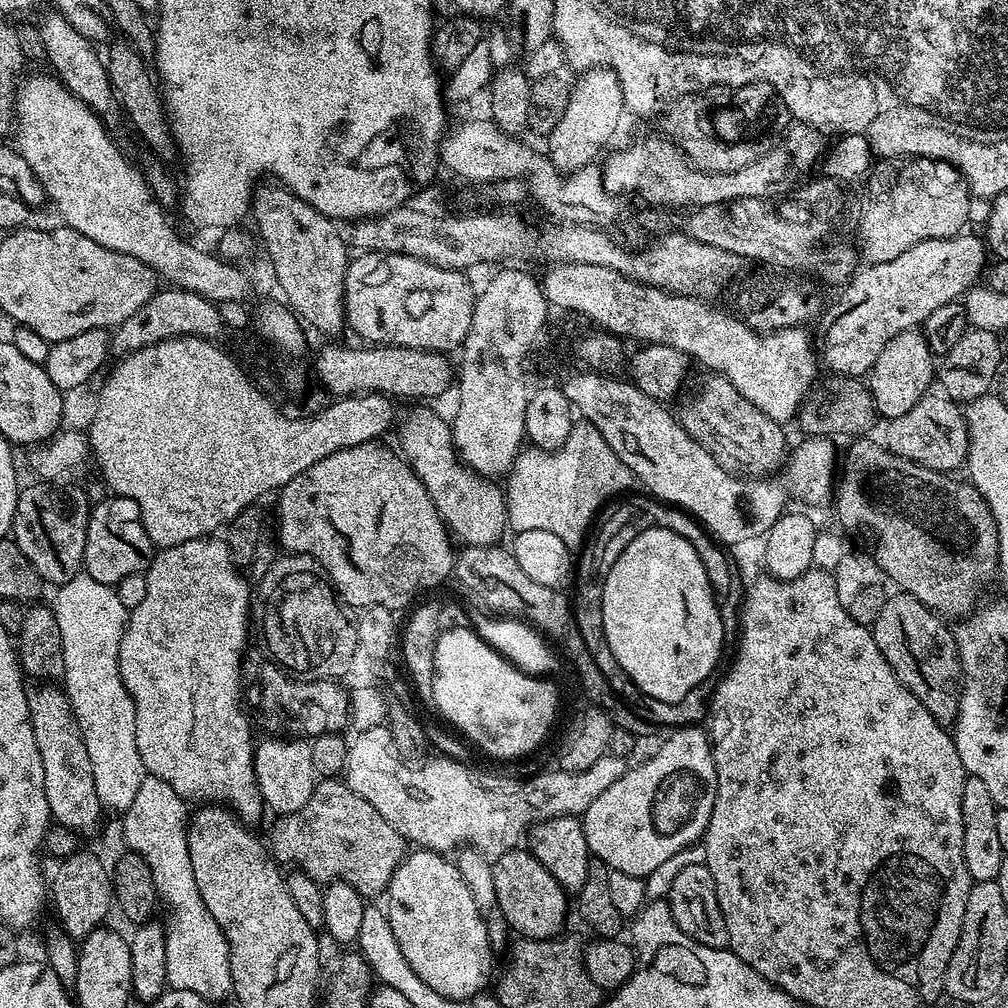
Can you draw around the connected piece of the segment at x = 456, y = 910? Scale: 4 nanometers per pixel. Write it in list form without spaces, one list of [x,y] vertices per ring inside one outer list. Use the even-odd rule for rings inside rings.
[[[412,851],[405,855],[388,883],[386,911],[390,930],[394,930],[406,962],[430,990],[438,990],[451,1000],[471,1001],[487,984],[489,987],[494,976],[494,953],[490,938],[486,938],[486,926],[455,863],[439,852]]]

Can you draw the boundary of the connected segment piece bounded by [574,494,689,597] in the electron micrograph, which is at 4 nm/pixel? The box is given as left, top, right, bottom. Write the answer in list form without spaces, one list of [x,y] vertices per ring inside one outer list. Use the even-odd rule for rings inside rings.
[[[621,495],[600,509],[598,519],[586,543],[579,549],[578,556],[581,556],[581,560],[579,556],[574,564],[574,588],[584,588],[584,584],[596,584],[596,596],[602,597],[602,586],[606,574],[610,574],[610,566],[614,566],[614,562],[618,560],[616,552],[622,554],[622,550],[630,546],[632,539],[642,534],[642,530],[646,530],[644,524],[647,524],[649,528],[663,528],[665,524],[676,524],[676,532],[678,534],[684,532],[684,518],[689,513],[683,511],[680,516],[676,516],[679,508],[667,502],[662,502],[660,507],[656,508],[660,501],[651,495],[632,495]]]

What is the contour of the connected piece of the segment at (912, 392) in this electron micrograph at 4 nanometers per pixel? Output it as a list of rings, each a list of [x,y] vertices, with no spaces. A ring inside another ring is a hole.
[[[911,329],[899,332],[882,348],[868,374],[868,385],[877,413],[886,420],[901,417],[929,393],[934,370],[934,354],[921,331]]]

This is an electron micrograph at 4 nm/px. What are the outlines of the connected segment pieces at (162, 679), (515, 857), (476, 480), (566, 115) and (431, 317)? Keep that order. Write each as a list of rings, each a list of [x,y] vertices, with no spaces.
[[[205,538],[203,540],[191,540],[182,542],[173,548],[159,549],[152,557],[152,565],[146,573],[146,598],[138,607],[131,609],[128,614],[128,622],[124,625],[122,642],[118,650],[118,670],[126,690],[136,707],[136,741],[138,742],[138,754],[144,763],[145,773],[154,778],[162,778],[174,789],[186,802],[223,802],[231,808],[245,824],[255,825],[255,820],[263,812],[266,805],[262,794],[256,785],[254,774],[254,739],[252,740],[252,724],[248,721],[246,713],[240,709],[240,684],[242,685],[242,661],[246,655],[244,647],[248,644],[248,607],[253,607],[254,592],[250,587],[250,581],[243,571],[231,558],[231,552],[225,541],[220,538]]]
[[[517,846],[511,852],[496,858],[493,863],[492,873],[494,874],[494,890],[498,890],[498,906],[502,906],[502,914],[513,933],[520,932],[516,934],[529,940],[551,940],[561,935],[563,928],[560,927],[568,916],[570,900],[564,887],[549,874],[546,866],[542,866],[542,862],[538,862],[538,858],[532,855],[531,851],[524,849],[523,852],[522,849],[523,847]]]
[[[416,406],[408,417],[401,419],[400,448],[401,457],[414,470],[414,474],[426,486],[426,494],[436,507],[449,533],[461,545],[490,546],[484,540],[484,532],[496,532],[496,536],[503,541],[508,528],[508,501],[506,492],[499,483],[478,475],[473,468],[469,468],[461,460],[452,441],[452,425],[447,419],[443,420],[436,412],[431,412],[428,406]]]
[[[597,66],[583,69],[577,76],[580,77],[576,81],[571,81],[565,109],[557,124],[546,135],[547,155],[561,174],[582,170],[587,164],[593,163],[597,159],[595,156],[609,147],[608,139],[619,130],[620,119],[626,116],[622,86],[614,70]]]
[[[360,252],[356,257],[349,259],[348,261],[348,269],[346,270],[346,282],[344,283],[344,318],[349,329],[353,328],[354,331],[357,332],[358,335],[361,336],[361,341],[371,342],[373,345],[380,346],[395,346],[397,348],[417,348],[418,350],[430,350],[431,352],[442,352],[445,354],[451,353],[451,348],[453,350],[459,349],[461,345],[463,345],[464,339],[466,338],[466,334],[470,330],[470,322],[472,321],[472,315],[474,314],[474,306],[476,305],[474,299],[474,288],[472,292],[472,284],[467,280],[465,273],[463,271],[454,269],[454,268],[443,268],[442,266],[434,266],[430,262],[426,262],[422,258],[414,258],[413,256],[407,256],[406,254],[394,254],[393,252]]]

